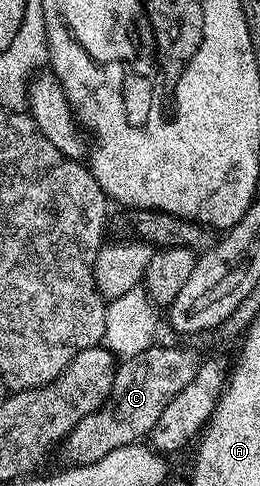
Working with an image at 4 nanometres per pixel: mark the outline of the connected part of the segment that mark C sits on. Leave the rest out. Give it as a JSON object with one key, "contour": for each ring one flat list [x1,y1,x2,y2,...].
{"contour":[[162,345,145,349,145,353,137,353,137,357,132,359,122,360,115,368,111,398,98,411,77,421,77,425,63,440,61,452,63,451,64,457,68,459,66,462,76,467,84,467,101,461,101,457,113,453,113,449,121,449,130,443,146,440,150,436,153,425,157,425,157,417,161,417,165,405,169,405,169,401,173,401,173,397,177,397,177,393,181,393,185,385,189,385,189,381,193,381,193,373,197,373,200,362,200,356,195,356,187,347,162,347]]}

